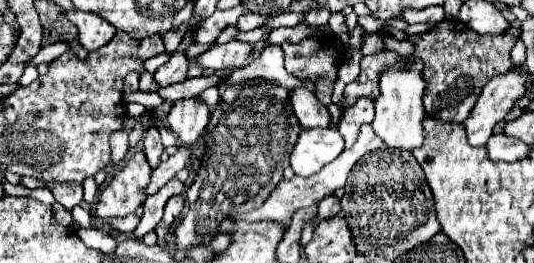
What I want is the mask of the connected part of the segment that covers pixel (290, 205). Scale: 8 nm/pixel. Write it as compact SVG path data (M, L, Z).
M363 124L363 126L359 128L359 138L357 138L357 142L355 142L351 148L347 148L343 154L339 154L339 158L335 158L335 162L329 162L327 166L323 166L323 170L319 170L319 174L313 174L311 178L293 176L291 180L281 180L281 182L277 184L277 188L271 192L271 196L267 198L267 202L265 202L261 208L251 210L251 212L245 212L245 214L237 214L237 218L245 220L245 222L275 220L275 222L281 222L281 224L289 224L295 210L305 208L305 206L311 206L311 204L319 202L321 198L325 198L327 194L335 192L337 188L345 186L351 168L353 168L367 152L373 152L373 150L379 150L379 148L383 148L383 140L373 132L371 124Z

